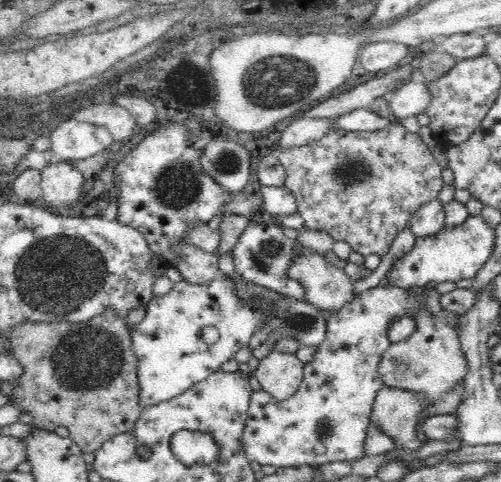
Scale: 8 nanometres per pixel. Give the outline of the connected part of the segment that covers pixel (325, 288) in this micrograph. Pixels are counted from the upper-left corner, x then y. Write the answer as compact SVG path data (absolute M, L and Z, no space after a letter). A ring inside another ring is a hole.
M303 248L301 253L292 258L288 275L292 279L298 280L305 289L304 300L319 310L337 312L357 296L353 293L354 281L347 276L347 273L342 268L330 263L326 259L326 255L321 255L309 248Z

